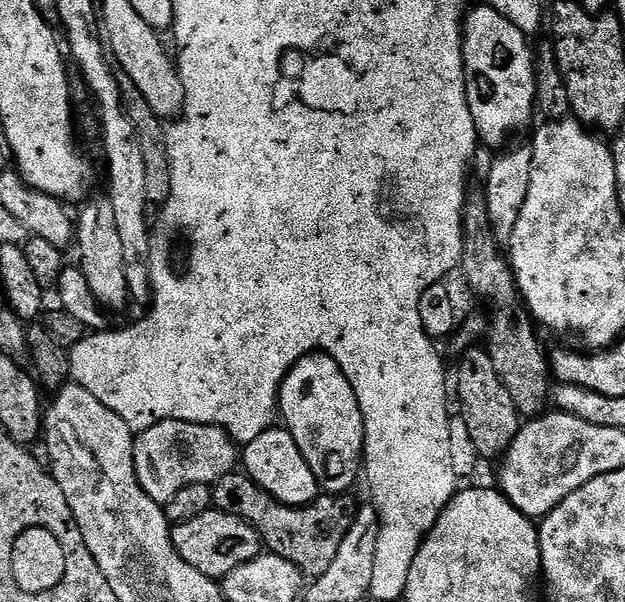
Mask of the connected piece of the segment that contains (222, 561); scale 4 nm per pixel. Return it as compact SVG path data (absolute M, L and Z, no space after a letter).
M216 509L201 512L190 520L183 520L172 528L171 534L179 557L183 557L187 565L195 565L199 573L218 581L224 580L236 567L251 561L263 551L261 534L253 526L238 515Z

